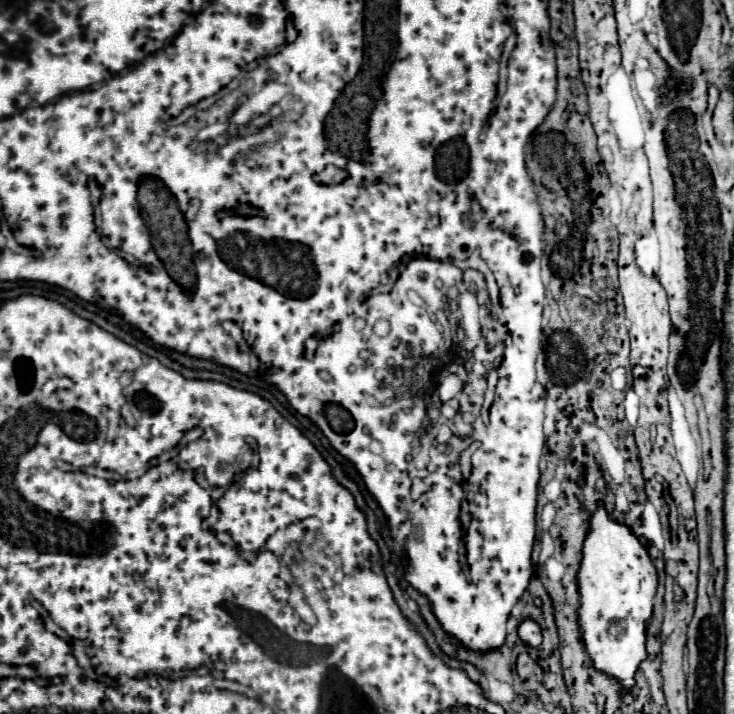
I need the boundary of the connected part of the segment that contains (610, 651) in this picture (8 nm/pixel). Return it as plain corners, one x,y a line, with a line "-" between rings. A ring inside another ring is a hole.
604,502
590,514
590,528
582,544
582,562
576,574
578,580
578,630
592,668
614,678
620,684
620,694
630,694
636,688
636,672
648,658
646,632
652,620
658,574
648,554
648,548
638,540
630,526
610,518

